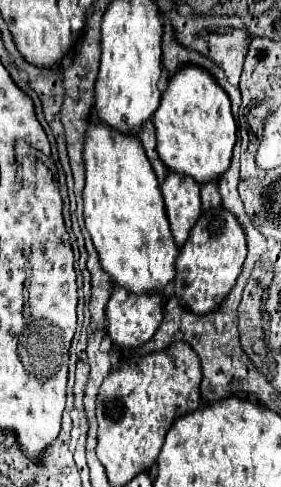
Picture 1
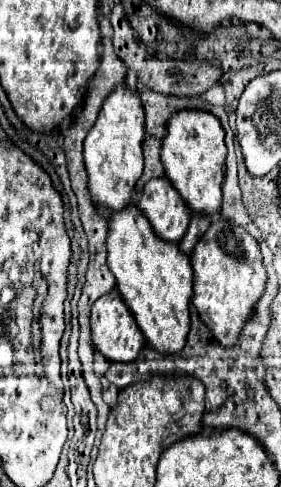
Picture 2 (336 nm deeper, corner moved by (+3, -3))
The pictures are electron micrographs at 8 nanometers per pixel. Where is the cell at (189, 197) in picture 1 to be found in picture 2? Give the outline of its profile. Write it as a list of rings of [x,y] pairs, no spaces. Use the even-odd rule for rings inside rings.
[[[153,178],[145,184],[139,208],[159,238],[175,244],[181,242],[191,222],[191,210],[167,178]]]

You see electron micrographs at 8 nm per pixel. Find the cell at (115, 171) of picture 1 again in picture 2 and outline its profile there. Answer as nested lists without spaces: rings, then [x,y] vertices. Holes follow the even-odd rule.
[[[129,204],[129,208],[121,212],[111,212],[107,252],[107,264],[117,280],[117,288],[149,344],[159,352],[179,352],[189,332],[189,300],[193,286],[189,256],[177,244],[153,236],[153,228],[149,228],[149,222],[141,216],[137,204]]]

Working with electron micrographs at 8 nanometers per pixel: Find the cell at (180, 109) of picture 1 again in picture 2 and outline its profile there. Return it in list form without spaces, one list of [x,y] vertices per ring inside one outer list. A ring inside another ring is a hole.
[[[179,110],[167,122],[167,136],[163,138],[161,162],[165,176],[181,194],[187,206],[199,214],[213,214],[221,208],[221,184],[225,176],[225,132],[221,122],[211,112]]]

